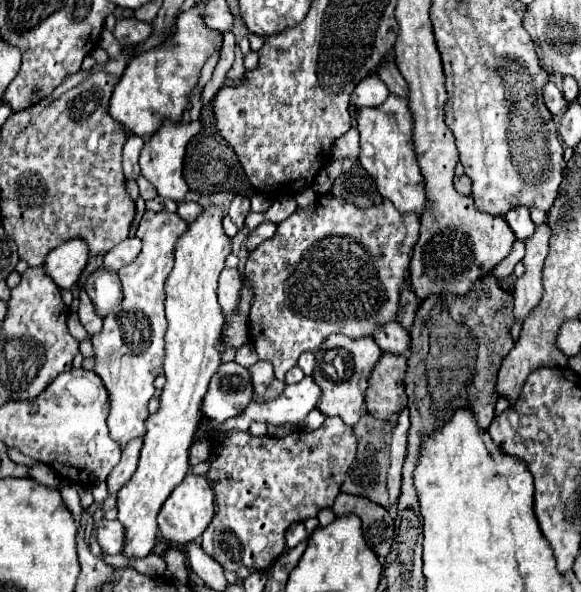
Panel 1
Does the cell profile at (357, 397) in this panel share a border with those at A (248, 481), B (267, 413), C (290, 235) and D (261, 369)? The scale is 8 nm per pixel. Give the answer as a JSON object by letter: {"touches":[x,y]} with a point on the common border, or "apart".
{"A":{"touches":[341,419]},"B":{"touches":[319,387]},"C":{"touches":[343,335]},"D":"apart"}

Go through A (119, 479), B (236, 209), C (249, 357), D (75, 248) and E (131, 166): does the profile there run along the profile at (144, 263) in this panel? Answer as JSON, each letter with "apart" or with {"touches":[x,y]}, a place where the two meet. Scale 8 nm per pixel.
{"A":{"touches":[130,441]},"B":"apart","C":"apart","D":"apart","E":"apart"}

